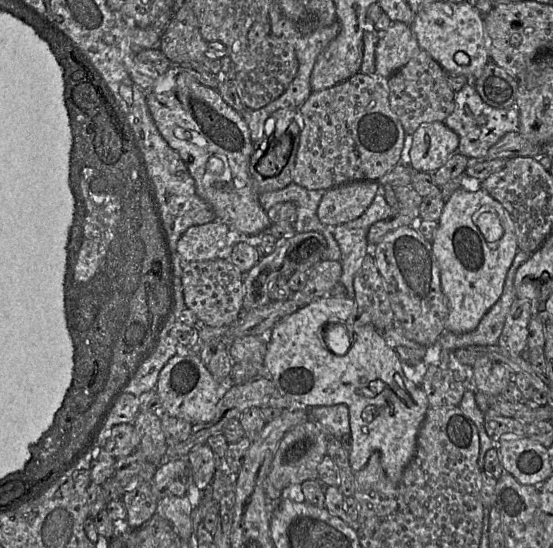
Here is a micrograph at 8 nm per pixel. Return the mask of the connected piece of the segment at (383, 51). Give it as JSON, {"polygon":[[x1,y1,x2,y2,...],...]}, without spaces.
{"polygon":[[393,22,385,32,378,32,375,51,375,74,388,79,421,49,411,28,402,22]]}

